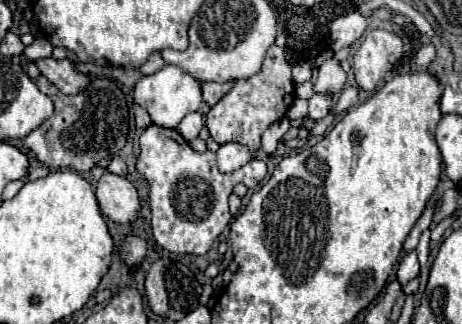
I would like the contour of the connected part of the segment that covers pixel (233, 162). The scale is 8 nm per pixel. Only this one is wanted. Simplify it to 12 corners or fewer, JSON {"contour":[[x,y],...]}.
{"contour":[[236,142],[218,148],[218,168],[234,172],[252,160],[248,146]]}

